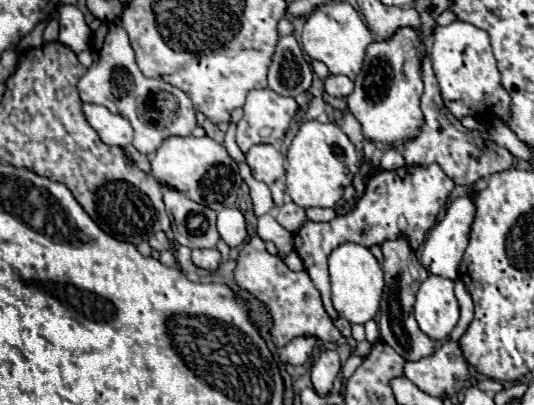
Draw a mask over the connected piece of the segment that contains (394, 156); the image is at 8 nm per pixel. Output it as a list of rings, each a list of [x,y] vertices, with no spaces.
[[[388,147],[382,155],[382,161],[380,161],[380,167],[382,169],[394,169],[394,167],[404,167],[406,161],[404,161],[404,155],[396,149],[396,147]]]

